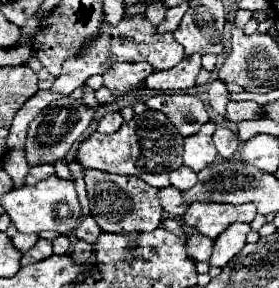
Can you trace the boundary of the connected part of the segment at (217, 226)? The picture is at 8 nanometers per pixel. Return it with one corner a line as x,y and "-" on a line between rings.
194,202
188,206
184,214
184,224
202,236
216,238
234,222
252,222
256,216
254,204
230,206
230,204
216,204
216,202

